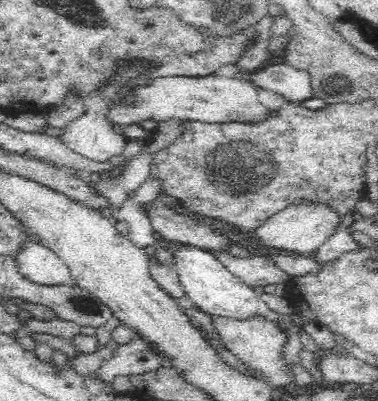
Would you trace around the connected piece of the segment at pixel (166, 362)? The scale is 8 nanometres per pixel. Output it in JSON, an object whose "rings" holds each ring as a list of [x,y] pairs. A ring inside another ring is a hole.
{"rings":[[[135,332],[136,336],[127,344],[120,345],[110,359],[104,360],[98,368],[102,379],[112,382],[117,375],[132,376],[170,366],[172,359],[158,351],[146,337]]]}

